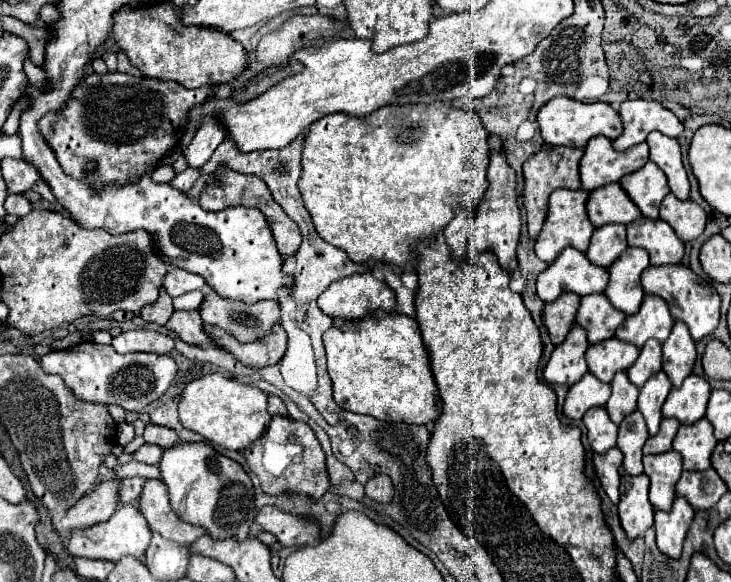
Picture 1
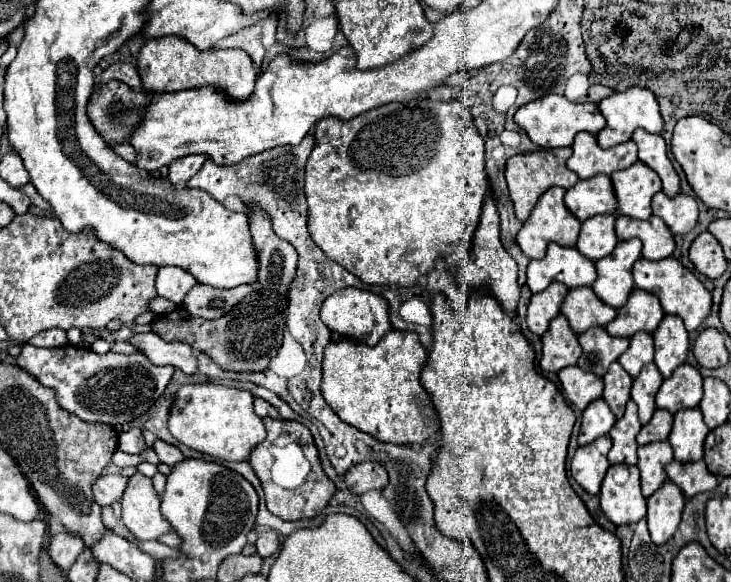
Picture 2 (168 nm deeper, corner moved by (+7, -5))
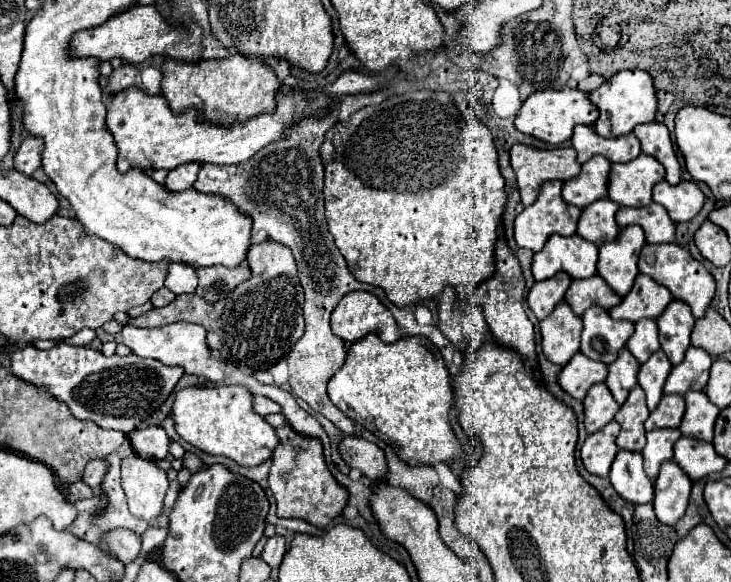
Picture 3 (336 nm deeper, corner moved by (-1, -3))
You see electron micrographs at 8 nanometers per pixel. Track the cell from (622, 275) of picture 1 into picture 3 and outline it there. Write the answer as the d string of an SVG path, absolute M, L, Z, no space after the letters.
M625 227L621 229L619 239L615 239L615 243L605 243L603 247L599 247L597 273L619 297L625 297L631 291L633 281L639 275L637 261L643 245L643 229Z

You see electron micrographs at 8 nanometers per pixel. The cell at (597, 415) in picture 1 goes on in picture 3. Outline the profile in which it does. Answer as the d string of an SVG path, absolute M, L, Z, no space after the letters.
M599 385L587 393L587 399L583 399L585 407L585 429L587 433L595 433L607 423L613 421L615 413L619 411L617 401L613 399L607 385Z

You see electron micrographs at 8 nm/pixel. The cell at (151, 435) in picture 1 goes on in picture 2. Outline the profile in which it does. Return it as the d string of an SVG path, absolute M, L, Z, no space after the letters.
M161 439L155 441L155 453L157 453L159 459L161 459L163 463L167 463L169 467L175 467L177 463L181 463L181 461L185 459L185 455L183 455L177 447L173 447L173 445L169 445L169 443L161 441Z

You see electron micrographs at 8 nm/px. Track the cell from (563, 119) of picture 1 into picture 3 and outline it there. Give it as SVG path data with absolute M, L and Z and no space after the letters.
M561 87L561 89L547 89L529 95L515 117L515 127L521 133L537 137L539 141L561 145L573 137L575 125L593 125L597 119L599 119L599 111L595 111L595 105L589 101L585 93L581 93L579 89Z

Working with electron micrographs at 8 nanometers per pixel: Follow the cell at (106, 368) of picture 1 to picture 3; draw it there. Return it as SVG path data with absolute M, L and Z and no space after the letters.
M67 343L55 345L47 351L39 351L31 345L15 345L7 349L7 355L11 359L11 371L17 377L37 387L47 387L55 399L67 403L77 419L89 419L103 429L117 429L125 435L137 429L141 421L163 405L183 375L181 367L163 365L157 359L143 359L135 353L125 357L105 357L97 349Z

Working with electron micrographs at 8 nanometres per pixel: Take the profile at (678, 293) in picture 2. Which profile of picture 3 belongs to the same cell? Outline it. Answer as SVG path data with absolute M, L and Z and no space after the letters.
M647 243L639 257L639 271L657 281L659 285L667 287L673 299L685 301L691 307L695 319L701 319L705 315L709 303L715 297L715 279L711 277L711 273L697 259L693 259L687 249L679 247L677 243L663 243L663 245Z

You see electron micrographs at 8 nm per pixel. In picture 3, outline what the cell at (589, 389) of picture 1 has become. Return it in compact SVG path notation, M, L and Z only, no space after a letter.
M583 353L573 355L573 359L563 367L559 375L559 385L575 399L585 399L587 391L597 385L605 383L607 379L607 365L587 359Z

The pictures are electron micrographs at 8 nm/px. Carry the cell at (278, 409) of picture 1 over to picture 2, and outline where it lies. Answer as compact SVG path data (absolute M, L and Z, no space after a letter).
M259 397L253 401L253 407L255 407L255 413L257 413L259 417L273 417L273 419L277 419L277 417L279 417L277 409L275 409L273 405L269 405L267 401L259 399Z

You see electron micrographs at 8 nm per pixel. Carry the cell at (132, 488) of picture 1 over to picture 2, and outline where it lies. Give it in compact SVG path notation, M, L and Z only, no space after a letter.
M101 475L93 485L93 495L99 505L111 505L121 499L127 485L127 477L123 475Z

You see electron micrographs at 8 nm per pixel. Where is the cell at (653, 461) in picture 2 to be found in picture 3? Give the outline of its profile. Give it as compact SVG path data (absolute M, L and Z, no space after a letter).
M663 429L663 431L647 433L643 459L645 459L645 473L649 479L657 479L661 465L673 459L673 445L677 443L679 437L681 435L677 429Z

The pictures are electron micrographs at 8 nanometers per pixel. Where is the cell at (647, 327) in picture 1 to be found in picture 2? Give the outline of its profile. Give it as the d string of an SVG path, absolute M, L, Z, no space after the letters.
M633 289L627 303L617 309L615 321L605 329L613 337L633 337L637 331L653 333L663 315L665 313L657 297L651 297L651 293L643 293L641 289Z

